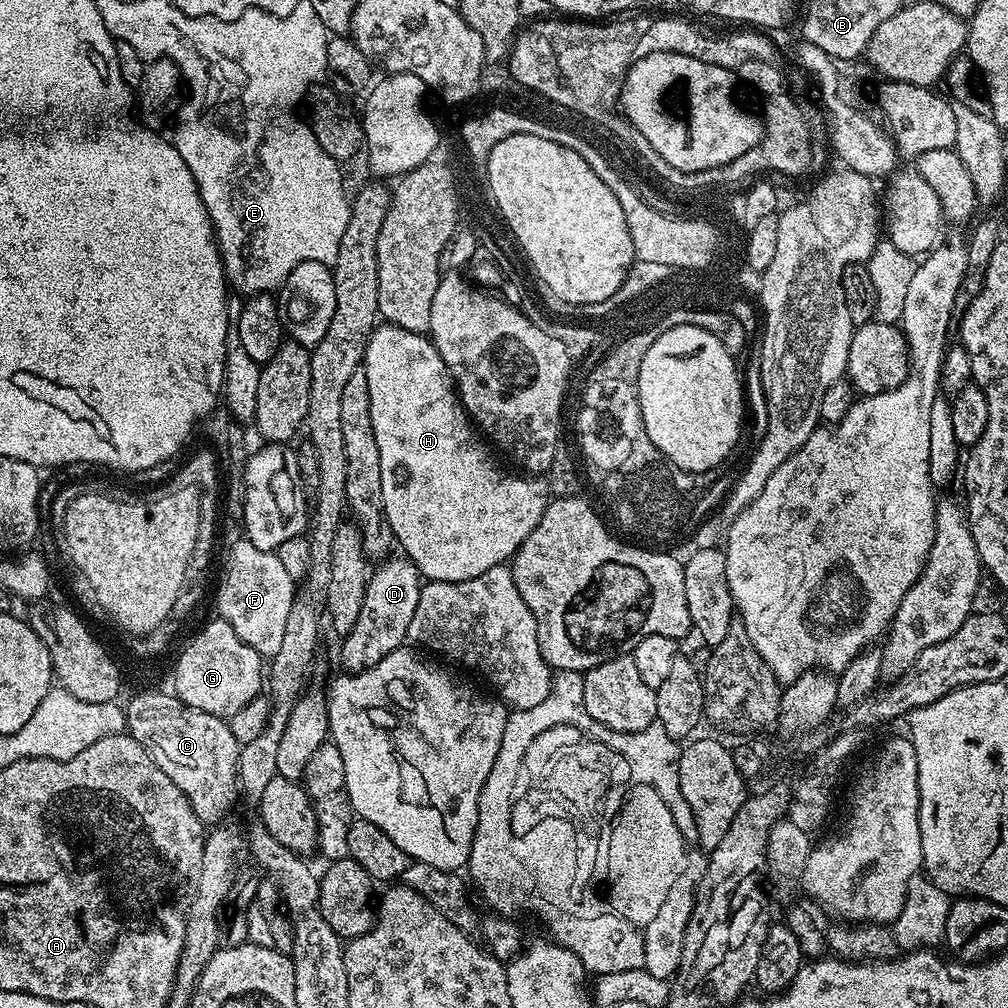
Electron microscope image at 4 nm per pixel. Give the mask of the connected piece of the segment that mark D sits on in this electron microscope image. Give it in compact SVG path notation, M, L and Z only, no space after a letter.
M403 554L389 555L371 569L366 598L362 598L362 610L358 613L358 622L354 622L347 636L339 641L340 664L345 673L365 672L378 666L378 662L382 662L386 654L390 654L408 640L410 618L414 618L414 610L418 610L421 587L419 568Z

